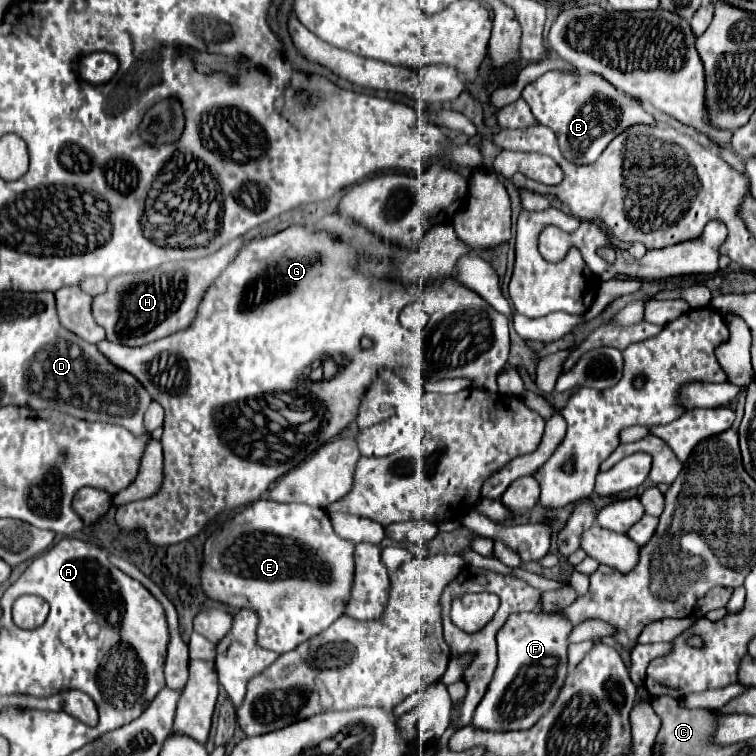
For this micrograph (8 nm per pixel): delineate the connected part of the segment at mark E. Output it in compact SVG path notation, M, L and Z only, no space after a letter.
M266 498L256 500L254 504L248 504L240 514L236 514L232 520L224 522L222 528L218 528L204 544L204 558L202 558L202 568L200 568L200 588L202 592L224 604L226 608L232 610L242 610L242 608L250 608L254 610L254 614L258 616L258 646L266 648L266 650L274 650L278 654L282 652L290 652L292 648L296 648L298 644L302 644L304 640L324 632L336 618L340 618L344 614L344 606L350 598L350 590L352 590L352 578L354 578L354 544L348 540L342 540L340 536L336 536L330 516L322 510L322 508L312 508L306 504L280 504L280 502L272 502Z

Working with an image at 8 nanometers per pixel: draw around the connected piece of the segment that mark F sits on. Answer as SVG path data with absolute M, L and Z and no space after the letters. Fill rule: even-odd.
M562 612L510 614L496 634L500 662L482 702L478 704L472 726L476 730L510 732L532 728L558 696L568 668L568 636L574 624Z

